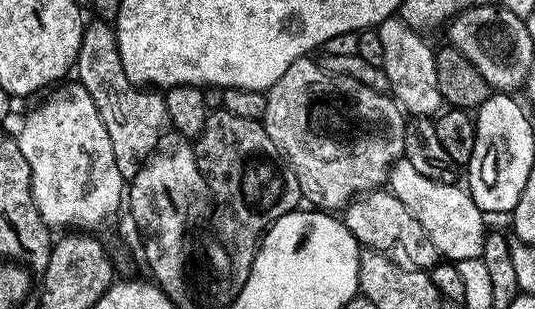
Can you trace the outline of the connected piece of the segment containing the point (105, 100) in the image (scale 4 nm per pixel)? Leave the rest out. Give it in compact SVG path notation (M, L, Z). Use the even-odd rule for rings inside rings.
M98 16L92 19L83 27L81 48L73 70L76 75L79 73L78 85L83 86L85 92L93 96L93 104L97 104L109 132L109 144L113 144L117 172L121 172L124 180L130 180L137 176L143 161L155 151L160 133L168 125L166 100L158 89L136 86L129 76L125 76L114 25Z

